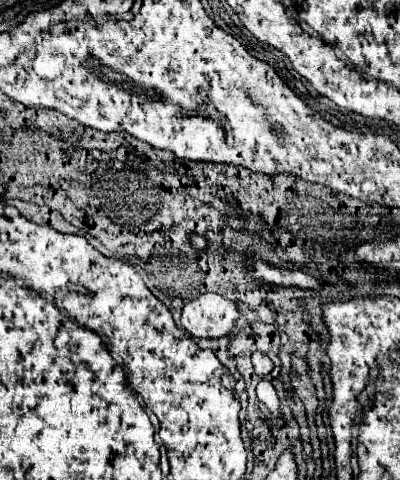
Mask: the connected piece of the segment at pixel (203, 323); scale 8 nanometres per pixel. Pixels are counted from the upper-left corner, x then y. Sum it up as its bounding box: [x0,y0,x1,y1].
[180,293,240,337]

